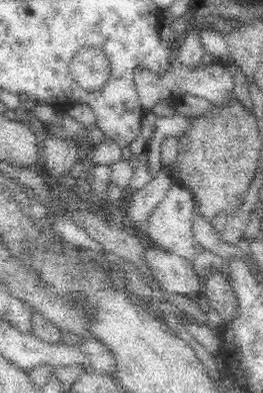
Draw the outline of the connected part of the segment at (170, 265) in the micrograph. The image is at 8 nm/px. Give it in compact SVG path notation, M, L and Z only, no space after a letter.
M157 246L147 248L145 254L149 266L165 290L190 297L205 292L206 287L201 284L201 277L195 271L193 261Z

